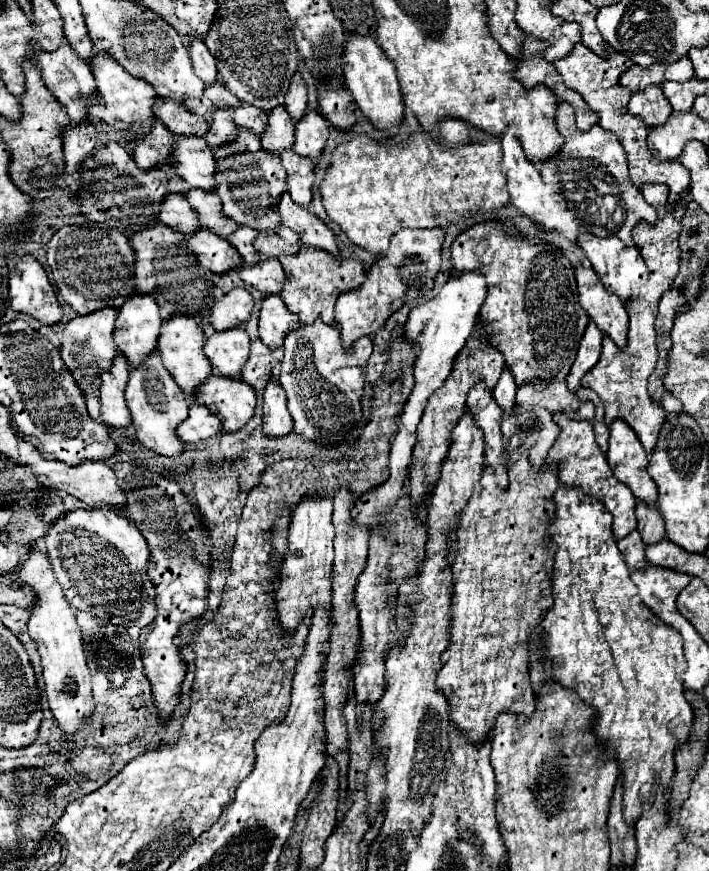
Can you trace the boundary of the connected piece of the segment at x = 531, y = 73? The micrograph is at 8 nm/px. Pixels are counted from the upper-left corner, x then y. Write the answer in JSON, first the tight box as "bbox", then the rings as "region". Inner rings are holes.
{"bbox":[517,35,599,131],"region":[[[527,35],[525,45],[523,45],[523,61],[517,63],[517,79],[527,89],[533,89],[537,85],[549,87],[559,99],[573,105],[573,109],[577,111],[577,127],[583,131],[591,129],[593,125],[599,123],[597,113],[583,113],[581,115],[581,109],[589,109],[589,105],[583,101],[581,95],[577,95],[575,91],[565,87],[557,69],[549,61],[545,61],[545,57],[543,57],[545,49],[547,49],[547,45],[543,41]],[[581,119],[583,119],[583,123],[581,123]]]}

